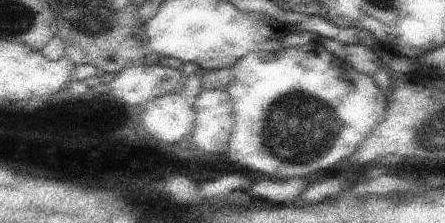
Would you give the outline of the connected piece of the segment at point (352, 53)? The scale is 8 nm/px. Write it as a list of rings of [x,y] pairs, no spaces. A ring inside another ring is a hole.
[[[314,35],[314,41],[318,41],[322,47],[326,47],[326,51],[330,51],[336,59],[342,59],[352,69],[356,69],[358,73],[364,73],[368,77],[372,77],[380,67],[384,67],[384,63],[380,63],[380,59],[374,55],[374,49],[370,49],[366,45],[358,45],[358,43],[344,45],[334,39],[318,37],[318,35]]]

